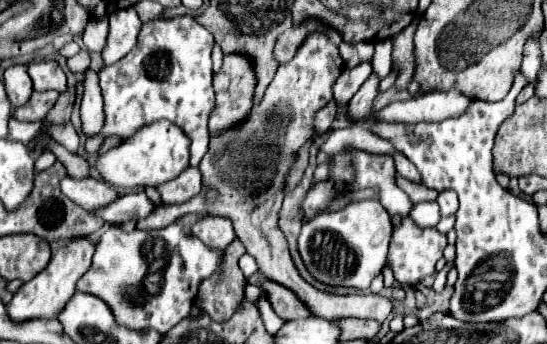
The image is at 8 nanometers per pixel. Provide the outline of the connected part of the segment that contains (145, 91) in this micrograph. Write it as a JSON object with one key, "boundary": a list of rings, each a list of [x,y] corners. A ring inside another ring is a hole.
{"boundary":[[[193,16],[159,18],[141,26],[137,46],[119,64],[103,66],[99,84],[105,100],[103,136],[131,138],[139,128],[161,118],[171,120],[191,140],[191,166],[199,166],[209,150],[209,116],[215,110],[211,50],[213,36]]]}

